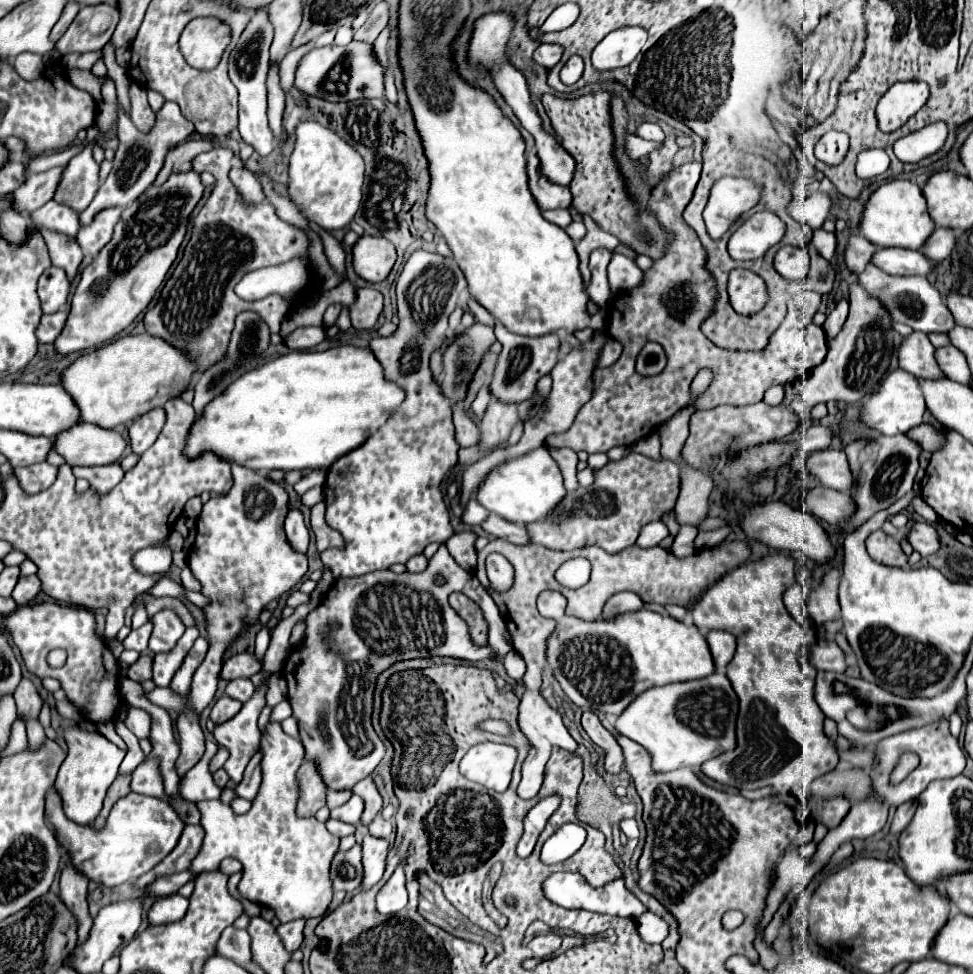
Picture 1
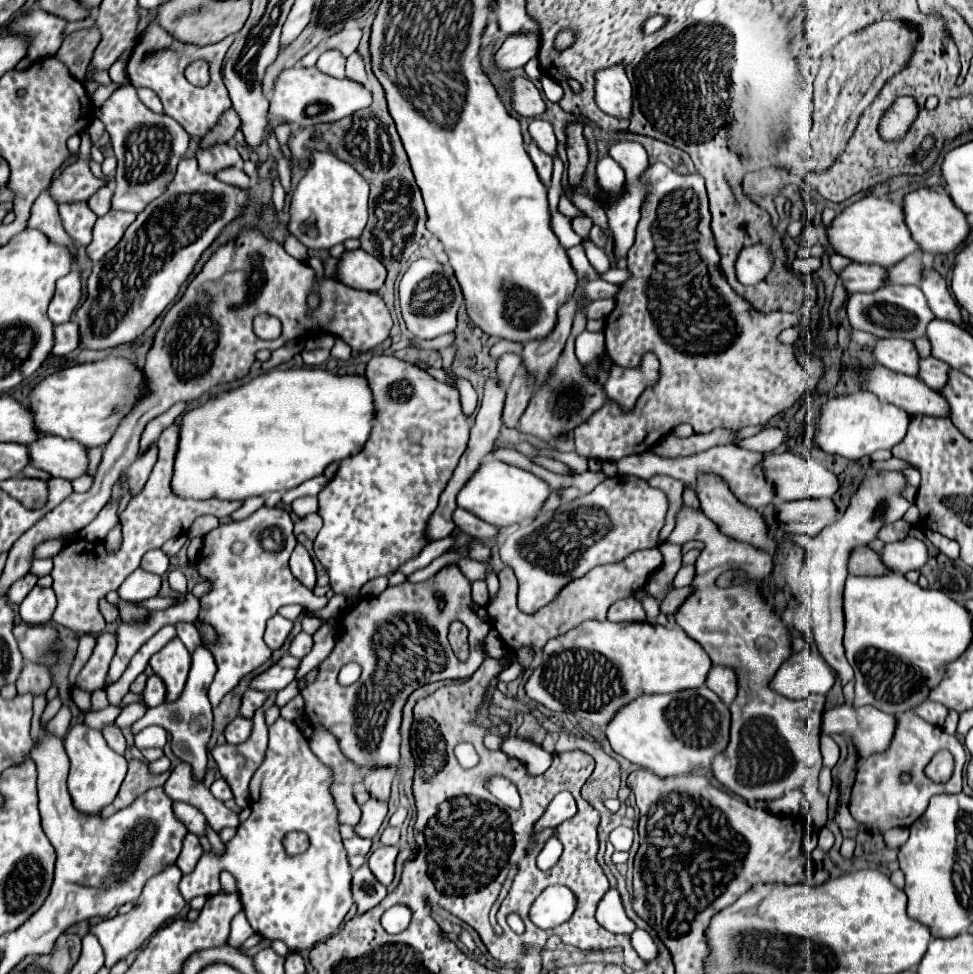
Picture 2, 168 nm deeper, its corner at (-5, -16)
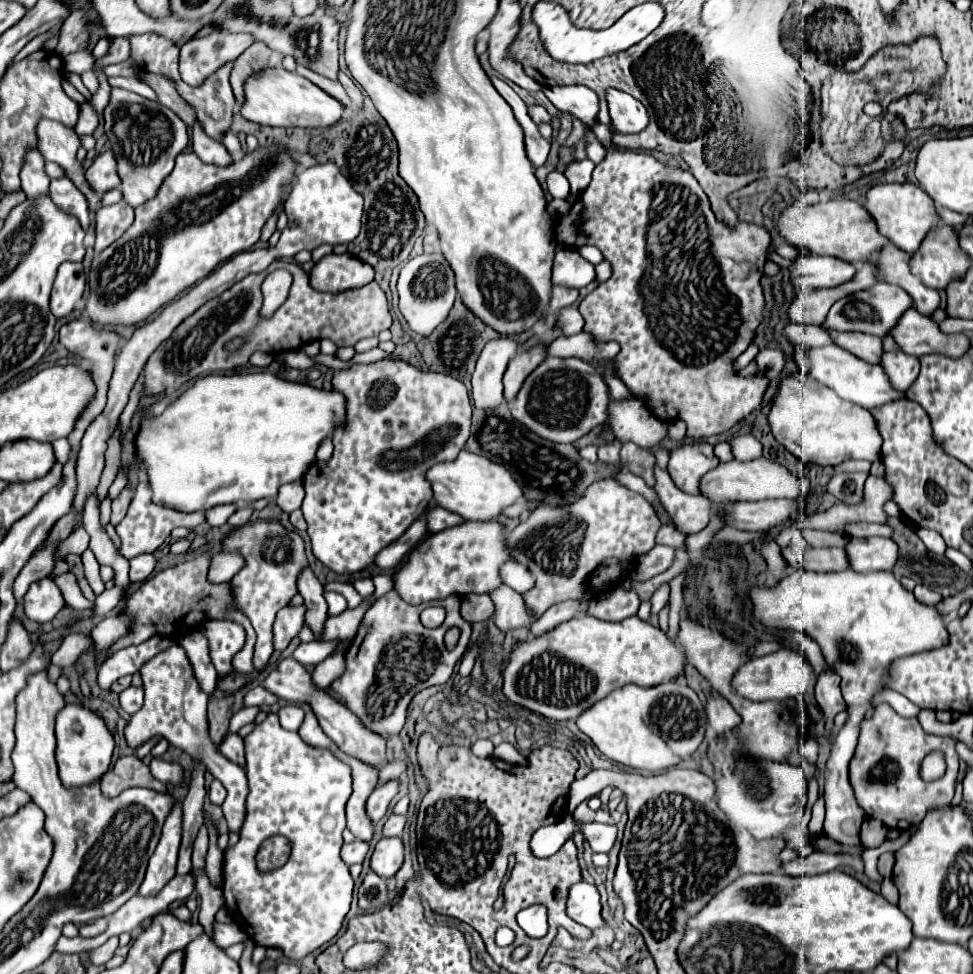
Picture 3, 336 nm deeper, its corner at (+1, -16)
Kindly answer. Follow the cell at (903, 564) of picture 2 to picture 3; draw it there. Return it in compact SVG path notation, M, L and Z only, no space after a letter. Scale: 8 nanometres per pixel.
M852 538L846 552L850 552L850 568L858 572L892 570L900 558L900 548L892 538Z

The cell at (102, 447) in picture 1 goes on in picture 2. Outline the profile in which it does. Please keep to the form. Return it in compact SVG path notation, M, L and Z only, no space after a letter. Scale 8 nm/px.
M40 436L36 444L28 444L28 452L34 468L66 480L82 476L88 466L86 446L74 440L62 440L60 436Z

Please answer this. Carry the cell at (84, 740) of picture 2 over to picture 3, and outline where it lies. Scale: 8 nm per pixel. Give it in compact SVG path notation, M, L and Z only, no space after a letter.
M66 704L56 718L56 762L64 788L92 786L102 780L112 762L114 738L108 732L104 720L80 704Z

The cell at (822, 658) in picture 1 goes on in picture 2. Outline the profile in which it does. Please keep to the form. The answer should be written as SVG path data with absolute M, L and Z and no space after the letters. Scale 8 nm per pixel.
M806 646L784 660L774 674L770 688L786 698L802 700L808 698L808 694L826 694L834 680L834 672L818 654L816 646Z

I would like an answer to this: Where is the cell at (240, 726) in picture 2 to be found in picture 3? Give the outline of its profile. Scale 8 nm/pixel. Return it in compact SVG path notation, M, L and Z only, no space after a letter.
M236 732L234 734L226 734L224 740L222 740L222 744L218 748L220 748L220 752L226 758L230 758L236 764L244 766L244 738L242 736L238 736Z

